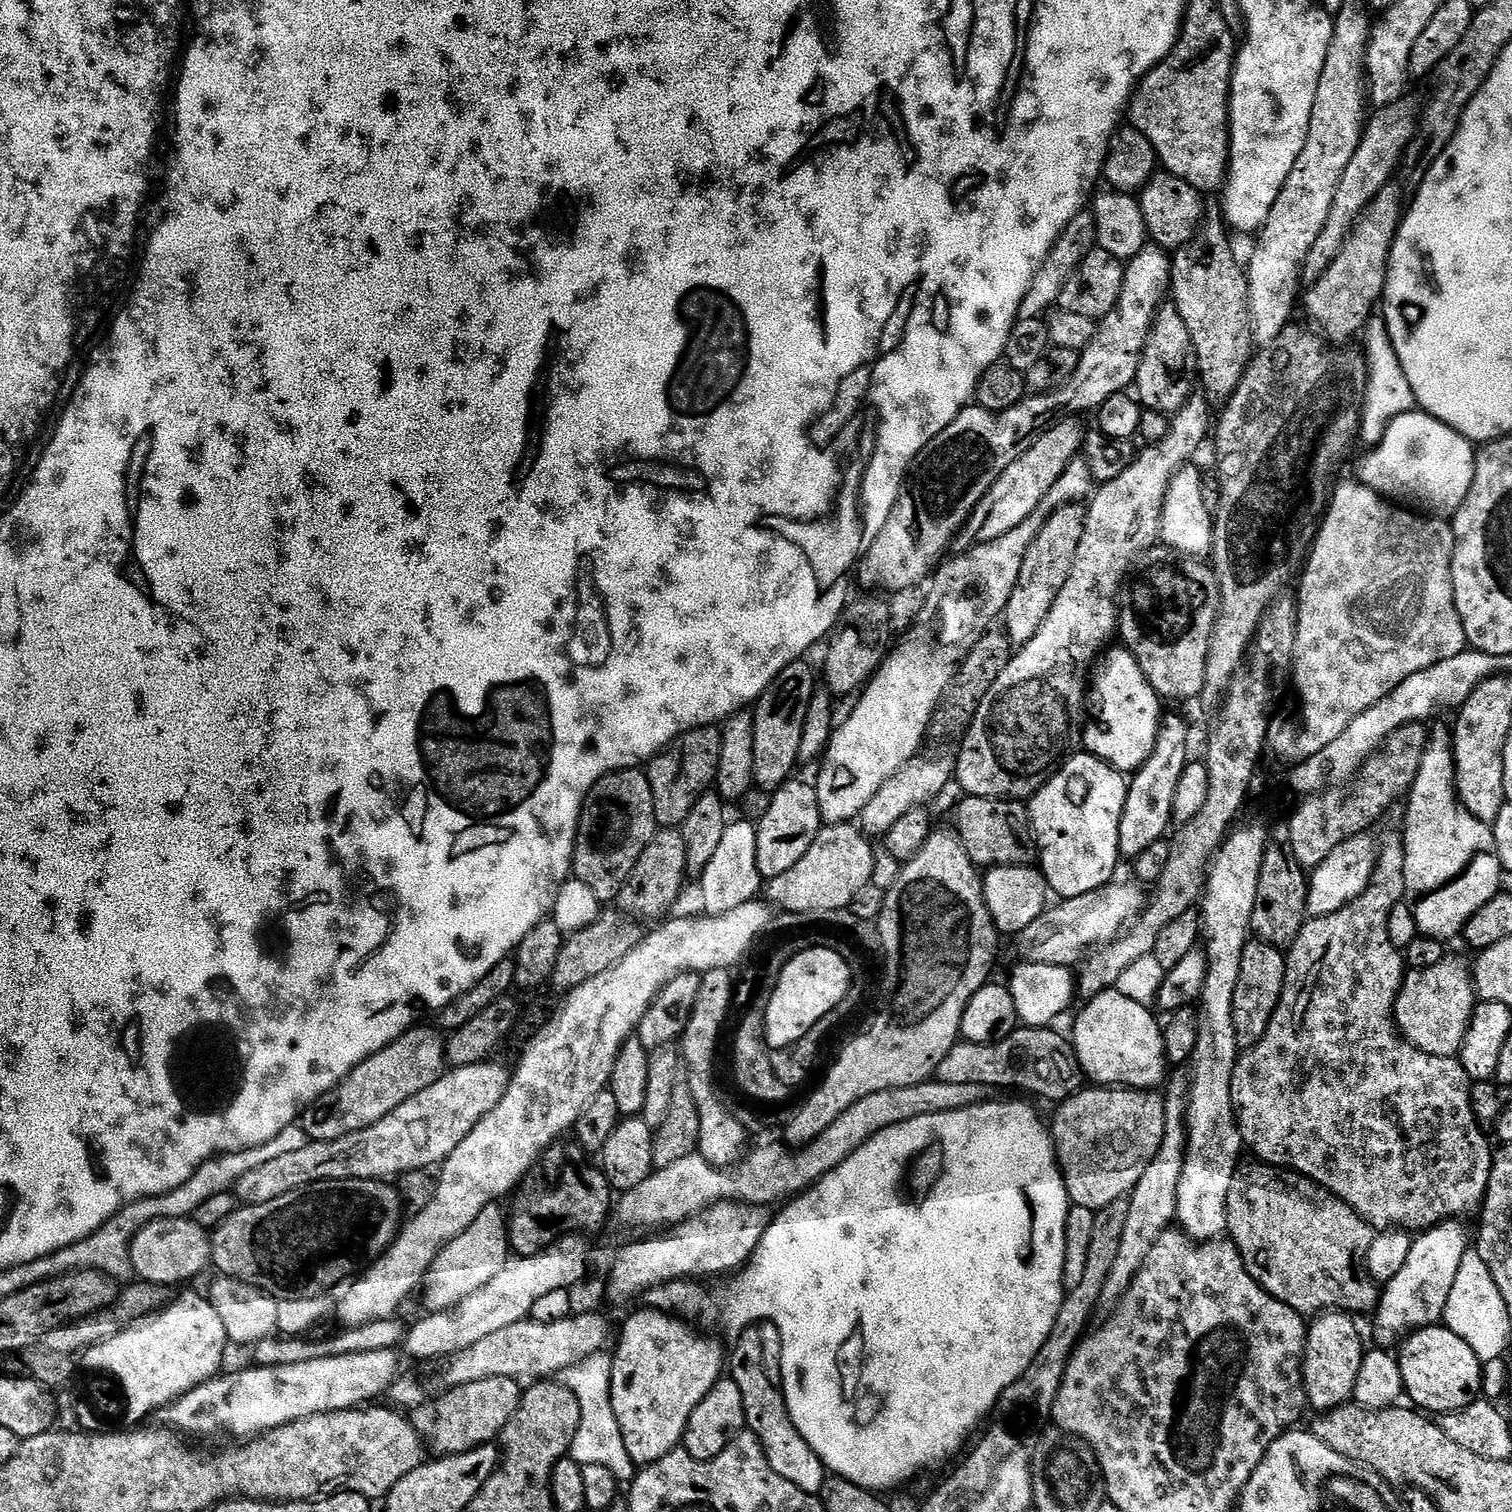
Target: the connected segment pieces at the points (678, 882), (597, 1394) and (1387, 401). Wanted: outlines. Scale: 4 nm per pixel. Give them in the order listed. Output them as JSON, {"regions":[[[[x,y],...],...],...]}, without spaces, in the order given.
{"regions":[[[[676,830],[657,831],[650,846],[646,846],[646,850],[642,850],[635,870],[624,883],[623,890],[620,891],[620,900],[625,908],[623,911],[633,921],[656,919],[659,921],[665,915],[663,912],[679,898],[680,887],[683,886],[684,880],[686,881],[685,873],[687,873],[687,841],[685,837]]],[[[606,1354],[588,1356],[585,1360],[580,1360],[573,1368],[567,1368],[562,1374],[562,1383],[578,1398],[578,1406],[582,1410],[582,1418],[578,1426],[578,1434],[572,1443],[571,1459],[577,1460],[582,1466],[593,1464],[594,1466],[606,1466],[615,1474],[617,1480],[621,1482],[631,1482],[636,1479],[638,1471],[637,1465],[633,1464],[630,1454],[626,1450],[624,1441],[625,1433],[620,1428],[620,1423],[616,1417],[616,1409],[612,1399],[612,1356]]],[[[1373,314],[1365,324],[1362,338],[1366,344],[1364,346],[1365,360],[1367,362],[1368,382],[1367,390],[1364,392],[1363,414],[1361,416],[1359,439],[1368,448],[1376,447],[1380,444],[1388,429],[1388,424],[1396,416],[1401,416],[1406,412],[1415,409],[1415,396],[1413,388],[1406,378],[1405,371],[1401,368],[1401,360],[1394,350],[1393,343],[1390,342],[1389,328],[1386,326],[1385,318],[1382,314]]]]}

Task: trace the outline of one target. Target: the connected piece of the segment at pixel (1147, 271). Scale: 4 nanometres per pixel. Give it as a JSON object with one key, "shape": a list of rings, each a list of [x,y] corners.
{"shape":[[[1148,242],[1139,254],[1127,261],[1124,269],[1124,289],[1116,309],[1099,321],[1095,336],[1080,352],[1080,365],[1071,386],[1063,389],[1060,404],[1076,412],[1088,412],[1096,400],[1103,402],[1131,389],[1136,382],[1140,355],[1144,352],[1148,332],[1172,282],[1172,262],[1167,251]]]}

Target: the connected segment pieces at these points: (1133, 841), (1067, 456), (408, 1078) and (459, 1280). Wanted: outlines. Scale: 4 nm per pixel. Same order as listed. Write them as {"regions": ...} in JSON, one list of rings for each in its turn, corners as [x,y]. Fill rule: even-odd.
{"regions":[[[[1201,713],[1195,714],[1186,720],[1176,714],[1170,717],[1167,715],[1161,723],[1159,738],[1156,740],[1156,751],[1131,777],[1126,806],[1120,823],[1121,857],[1141,856],[1143,852],[1150,850],[1150,846],[1159,844],[1165,839],[1164,831],[1167,830],[1168,824],[1173,823],[1174,790],[1178,790],[1178,778],[1184,773],[1180,764],[1172,760],[1172,756],[1176,756],[1172,748],[1180,748],[1180,744],[1184,744],[1190,750],[1200,747],[1203,749],[1207,743],[1208,729],[1206,730],[1205,724],[1207,721]]],[[[1064,420],[1061,424],[1054,425],[1049,432],[1041,431],[1033,439],[1032,445],[1018,459],[1010,462],[1006,470],[1002,470],[998,482],[994,482],[992,489],[985,494],[983,502],[959,533],[959,543],[964,543],[964,546],[988,543],[1022,525],[1026,518],[1038,510],[1039,504],[1050,494],[1051,488],[1062,478],[1064,472],[1073,467],[1072,459],[1081,455],[1085,435],[1086,428],[1076,420]]],[[[420,1027],[409,1028],[393,1044],[387,1044],[381,1052],[367,1056],[345,1080],[340,1081],[331,1097],[332,1105],[327,1104],[329,1102],[327,1099],[321,1098],[303,1113],[302,1126],[306,1130],[309,1141],[337,1140],[354,1134],[358,1130],[366,1130],[370,1126],[374,1126],[374,1122],[386,1118],[386,1114],[390,1114],[398,1106],[402,1106],[402,1102],[414,1098],[414,1094],[426,1090],[426,1086],[430,1086],[434,1082],[438,1082],[438,1078],[443,1076],[446,1071],[446,1040],[435,1027],[433,1027],[434,1029]]],[[[499,1203],[486,1206],[486,1210],[482,1210],[478,1218],[474,1218],[472,1225],[462,1234],[458,1234],[458,1238],[451,1240],[428,1267],[422,1292],[428,1295],[424,1304],[429,1313],[442,1312],[461,1304],[467,1296],[482,1290],[482,1286],[486,1286],[486,1282],[490,1282],[490,1278],[494,1278],[494,1274],[501,1272],[508,1263],[510,1224],[507,1219],[504,1221],[504,1212],[500,1207]]]]}

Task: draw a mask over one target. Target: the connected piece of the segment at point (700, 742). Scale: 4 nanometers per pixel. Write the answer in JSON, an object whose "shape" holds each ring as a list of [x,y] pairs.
{"shape":[[[719,727],[694,728],[673,740],[659,756],[652,757],[646,771],[654,794],[657,825],[683,825],[691,808],[717,783],[723,742]]]}

